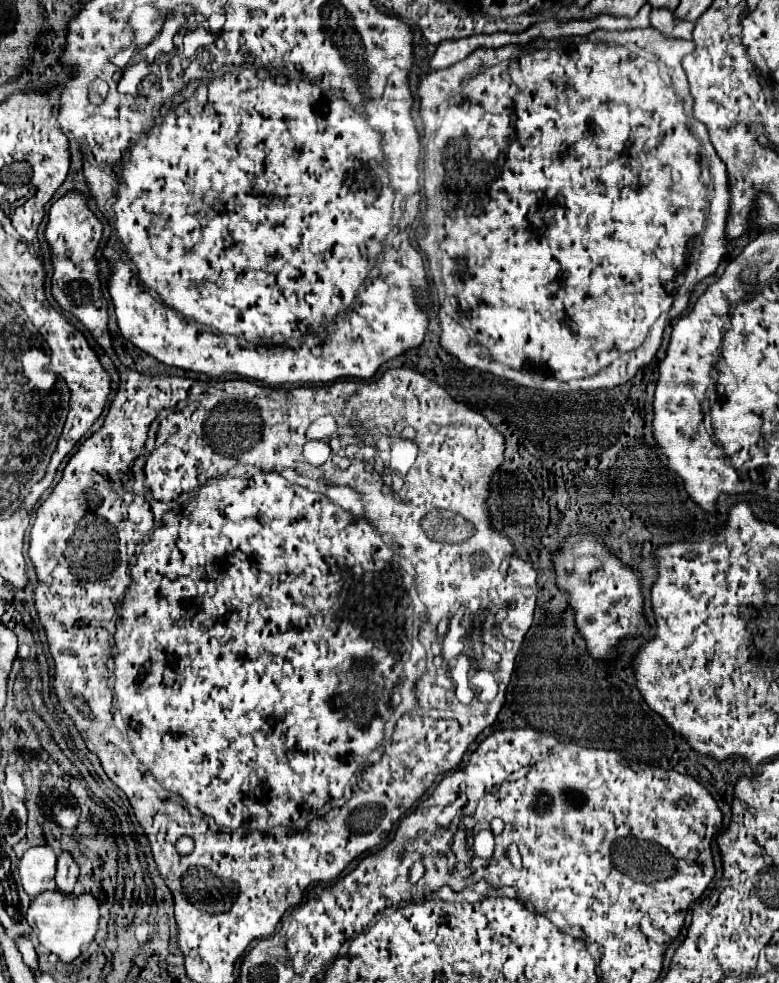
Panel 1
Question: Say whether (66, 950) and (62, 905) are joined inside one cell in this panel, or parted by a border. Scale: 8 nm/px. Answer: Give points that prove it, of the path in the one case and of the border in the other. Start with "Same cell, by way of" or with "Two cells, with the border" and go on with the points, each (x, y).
Same cell, by way of (70, 928)

